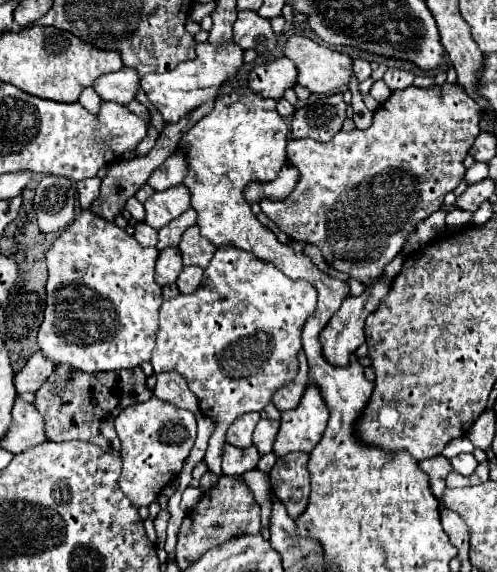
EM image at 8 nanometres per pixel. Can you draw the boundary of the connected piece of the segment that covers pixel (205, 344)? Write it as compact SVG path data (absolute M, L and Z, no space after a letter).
M233 244L217 246L211 262L209 262L209 266L205 268L203 280L201 280L201 284L199 284L199 288L197 288L195 292L191 292L191 294L179 294L177 298L171 298L171 300L165 300L165 302L163 302L163 306L161 306L161 310L159 310L157 344L155 344L153 352L151 352L151 366L153 366L153 372L157 372L157 374L159 374L159 372L171 372L171 370L175 370L177 374L181 374L181 376L187 380L189 390L197 396L201 412L203 412L205 416L213 418L215 422L219 422L217 428L215 428L215 432L213 432L213 436L209 438L209 448L207 448L207 454L205 454L205 464L209 466L209 470L211 470L213 474L217 474L217 476L223 474L223 472L221 472L221 450L223 450L223 444L225 444L225 432L227 432L229 424L231 424L235 418L239 418L241 414L245 414L245 412L253 412L253 410L259 412L259 410L263 410L263 408L271 402L273 392L275 392L279 386L283 386L283 384L287 384L289 380L293 380L293 376L295 376L295 372L297 372L297 358L295 358L295 356L297 356L297 352L301 350L301 330L303 330L303 324L307 322L307 318L315 312L315 308L317 308L317 290L313 288L313 284L309 284L307 280L291 280L291 278L287 278L279 268L267 264L265 260L257 260L251 252L241 250L241 248L235 248Z

